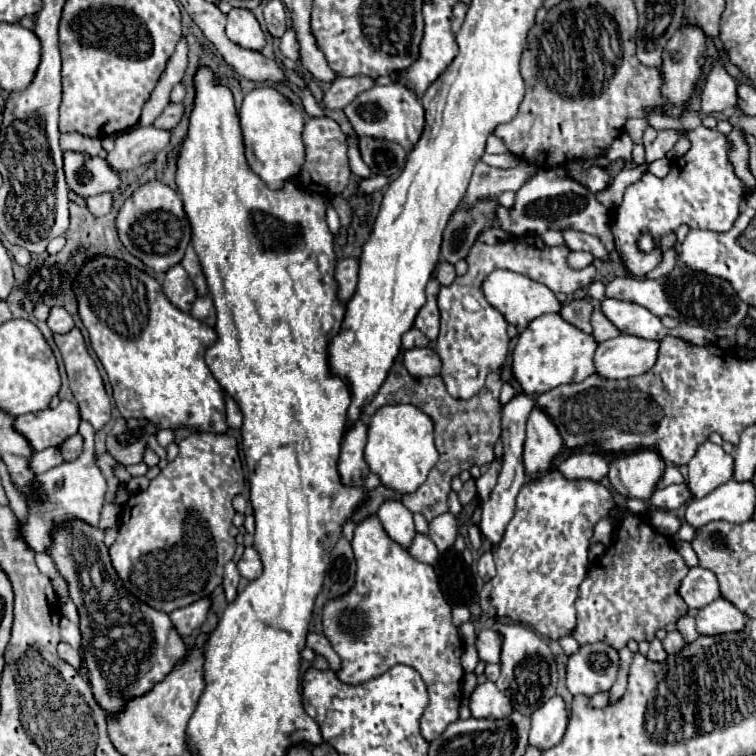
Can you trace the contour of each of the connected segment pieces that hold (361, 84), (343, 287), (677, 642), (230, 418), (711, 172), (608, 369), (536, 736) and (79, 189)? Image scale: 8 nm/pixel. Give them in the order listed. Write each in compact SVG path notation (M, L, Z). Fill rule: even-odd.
M337 76L331 88L323 96L323 106L329 110L343 110L345 104L353 102L357 94L375 86L375 80L369 76Z
M343 258L337 262L337 282L339 282L339 300L349 302L357 288L357 272L359 260L357 258Z
M673 630L673 632L669 632L665 636L665 640L661 640L661 644L663 644L667 654L677 654L685 646L685 640L683 640L683 636L677 630Z
M227 398L227 424L229 428L241 428L243 416L241 410L237 408L237 402L233 398Z
M699 126L689 132L689 140L691 140L691 150L671 166L671 172L667 174L667 178L661 180L653 174L643 174L639 182L627 186L623 204L617 208L617 224L613 224L613 232L617 236L615 242L619 248L617 252L621 254L625 266L633 268L631 272L633 276L643 278L661 262L661 256L657 256L657 252L653 252L653 256L637 256L637 232L653 232L657 240L661 240L661 236L665 236L669 230L677 230L679 224L687 224L689 228L727 232L739 216L739 204L743 202L743 184L735 176L733 166L727 160L727 138L717 130Z
M619 334L613 340L605 340L597 346L593 364L595 374L605 380L621 380L645 374L657 360L655 340L641 340L637 336Z
M553 696L537 712L533 712L529 744L535 746L537 750L545 752L561 742L565 728L567 728L565 702L561 696Z
M65 152L67 186L81 198L91 198L103 192L115 192L121 186L121 176L99 156L81 152Z

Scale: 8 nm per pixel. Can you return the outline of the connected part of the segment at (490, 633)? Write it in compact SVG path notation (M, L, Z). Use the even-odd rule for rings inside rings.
M483 630L477 634L477 650L479 650L479 658L487 664L497 662L501 656L501 644L503 644L503 636L495 630Z

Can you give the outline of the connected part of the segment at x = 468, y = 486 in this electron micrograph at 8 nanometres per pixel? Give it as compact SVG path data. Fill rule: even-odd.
M469 480L469 482L463 484L463 490L459 492L459 502L465 506L465 504L469 504L469 502L475 498L475 494L477 494L477 490L475 490L475 480Z

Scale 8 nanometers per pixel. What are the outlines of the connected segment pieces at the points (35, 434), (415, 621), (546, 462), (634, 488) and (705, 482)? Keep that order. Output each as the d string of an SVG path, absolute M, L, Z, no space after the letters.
M61 400L57 408L17 416L15 428L29 440L33 450L39 452L49 446L59 446L65 438L77 434L79 422L81 418L77 404Z
M371 516L363 520L355 528L353 536L353 552L357 562L355 572L355 584L353 588L343 594L341 598L333 598L323 608L323 634L331 642L333 650L341 658L341 668L335 672L337 678L345 684L363 684L371 678L381 676L385 670L393 668L395 664L405 664L415 668L423 682L427 684L429 692L429 722L421 722L421 736L431 742L437 736L445 732L445 728L459 720L459 706L461 706L461 678L463 678L463 666L461 666L461 652L463 642L459 638L457 628L451 622L451 606L447 604L437 574L431 566L421 564L409 556L405 548L401 548L397 542L393 542L387 532L383 530L381 522Z
M537 404L533 406L529 418L527 418L527 438L523 446L523 462L525 462L525 472L529 478L543 476L549 472L553 458L559 454L563 448L563 438L553 424L551 416L539 408Z
M641 450L615 456L609 462L607 478L617 494L625 498L649 500L663 470L665 462L661 460L661 456L657 456L655 450Z
M707 440L689 460L687 478L693 496L703 498L733 478L733 458L721 446Z

